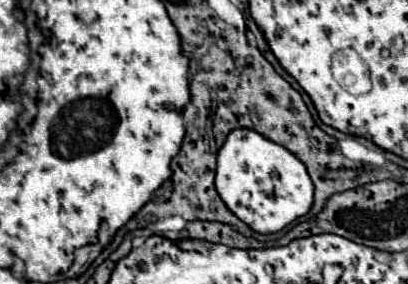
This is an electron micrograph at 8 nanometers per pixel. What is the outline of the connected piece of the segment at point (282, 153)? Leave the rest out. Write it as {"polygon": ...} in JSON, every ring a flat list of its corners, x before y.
{"polygon":[[250,128,232,130,220,148,216,190,228,210,260,234,278,232,296,218,308,214,314,194,306,166,284,146]]}

